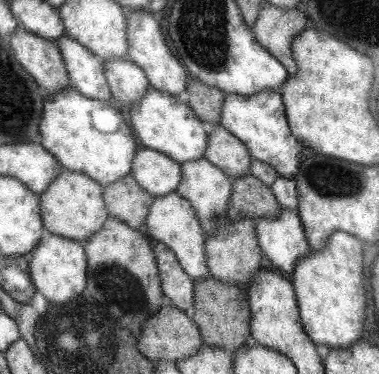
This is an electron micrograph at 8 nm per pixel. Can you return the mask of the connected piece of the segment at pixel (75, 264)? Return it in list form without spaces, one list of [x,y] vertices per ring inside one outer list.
[[[47,233],[29,253],[28,274],[37,294],[44,294],[49,303],[63,304],[69,298],[82,294],[87,287],[87,258],[81,242]]]

